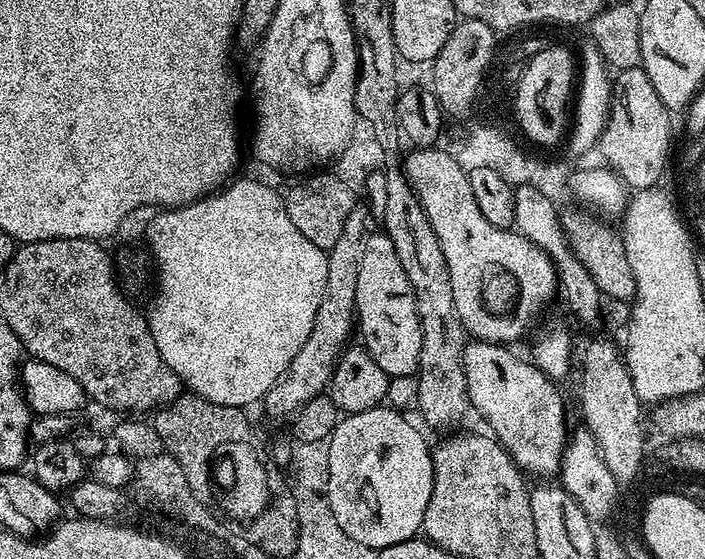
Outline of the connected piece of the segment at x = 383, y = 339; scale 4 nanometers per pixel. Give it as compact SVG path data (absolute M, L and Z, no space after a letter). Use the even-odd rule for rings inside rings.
M383 230L373 231L365 239L362 250L362 266L358 269L358 290L356 291L356 315L355 323L358 325L358 336L362 339L362 347L368 351L370 358L382 366L384 373L390 378L396 376L410 377L417 371L419 366L419 354L422 351L423 330L420 325L418 308L415 306L414 290L410 279L398 260L397 251L393 242Z

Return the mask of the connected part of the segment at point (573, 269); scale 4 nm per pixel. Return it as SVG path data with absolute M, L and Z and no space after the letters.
M522 185L515 187L514 214L515 231L524 236L528 241L534 242L551 259L557 272L557 285L561 295L568 304L573 316L586 324L594 323L600 316L604 296L597 283L590 277L589 271L582 266L582 262L573 254L572 247L568 242L568 236L564 232L563 219L556 210L557 203L541 194L532 186Z

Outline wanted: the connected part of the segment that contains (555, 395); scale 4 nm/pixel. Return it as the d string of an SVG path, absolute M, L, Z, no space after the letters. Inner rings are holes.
M469 339L464 347L464 370L468 387L468 403L489 424L491 435L499 440L508 451L521 472L529 477L552 478L559 473L560 459L564 456L564 447L568 444L570 427L564 417L564 396L559 392L557 381L549 378L531 359L515 356L511 347L503 344L491 344L485 340Z

